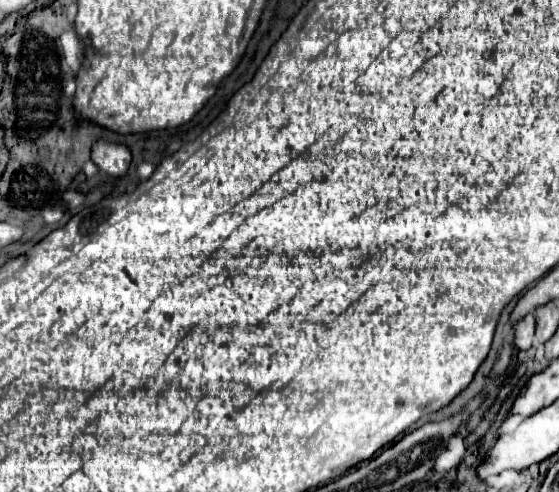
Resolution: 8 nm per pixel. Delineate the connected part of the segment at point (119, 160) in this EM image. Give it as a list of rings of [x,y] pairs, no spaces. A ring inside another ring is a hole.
[[[98,140],[92,146],[92,160],[102,172],[116,176],[116,178],[122,178],[122,176],[128,174],[132,156],[130,156],[130,150],[124,144]]]

